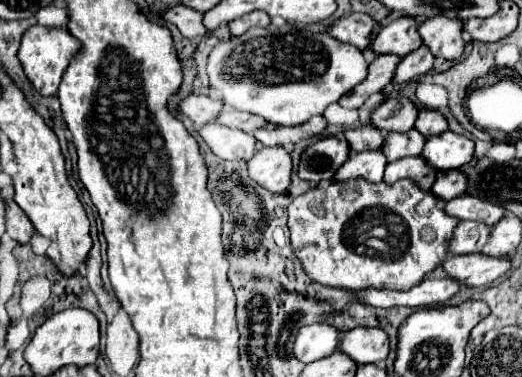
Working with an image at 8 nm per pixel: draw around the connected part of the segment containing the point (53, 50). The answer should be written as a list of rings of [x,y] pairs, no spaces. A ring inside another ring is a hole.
[[[32,25],[24,35],[22,35],[22,45],[18,51],[18,59],[22,61],[22,67],[26,71],[26,77],[32,81],[34,89],[44,95],[52,97],[58,93],[58,85],[62,79],[62,73],[66,71],[70,59],[82,49],[82,43],[76,41],[68,33],[68,29],[54,29],[54,27],[44,27],[44,25]]]

